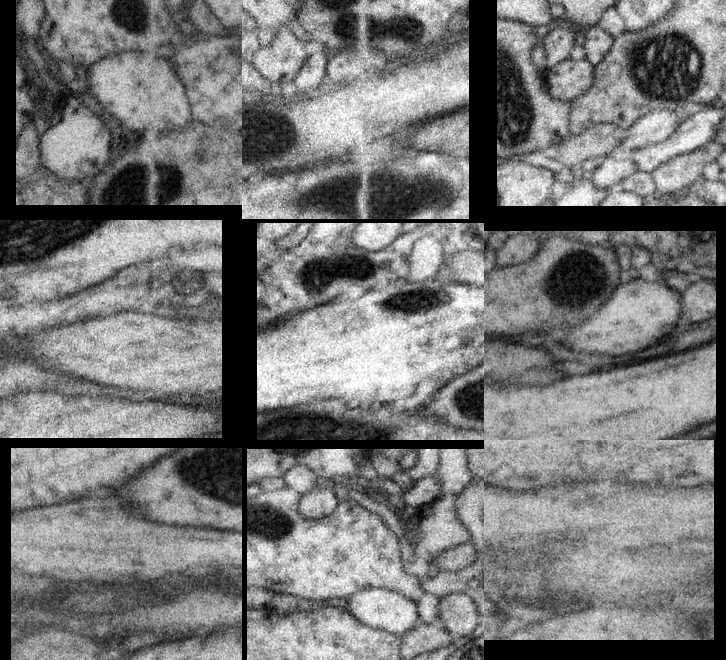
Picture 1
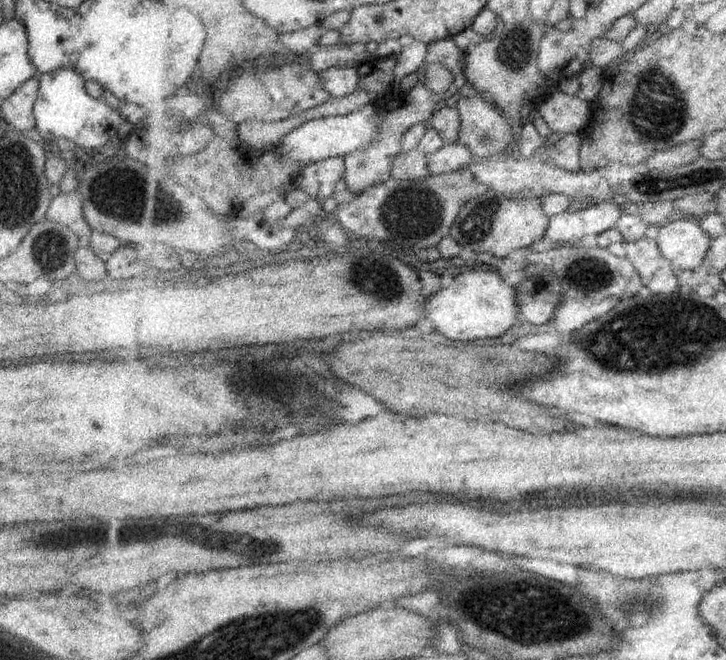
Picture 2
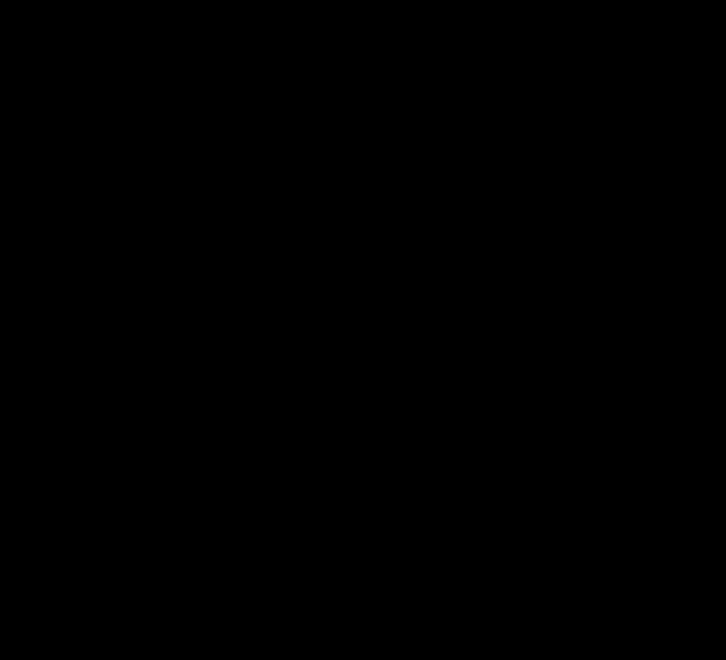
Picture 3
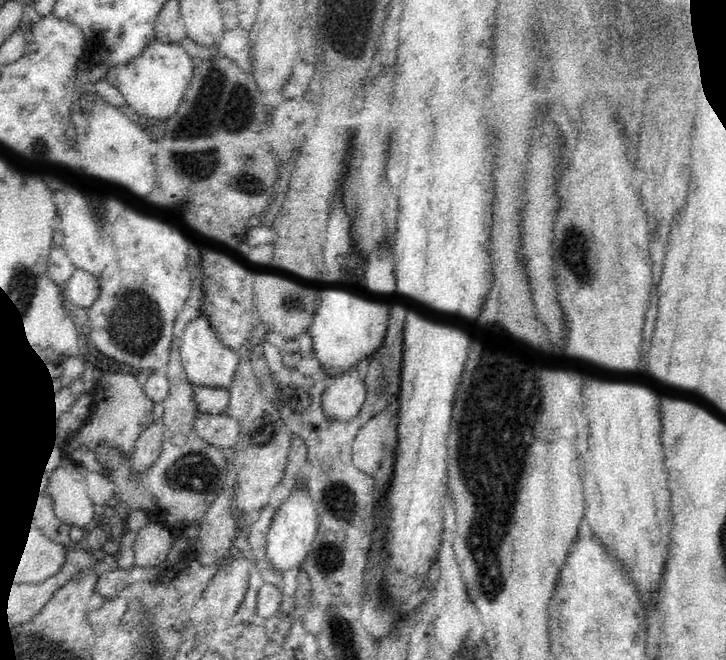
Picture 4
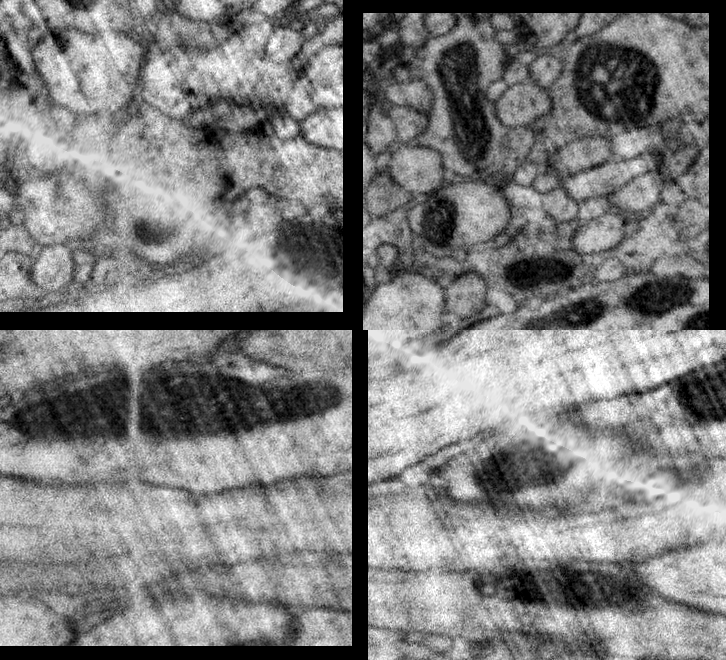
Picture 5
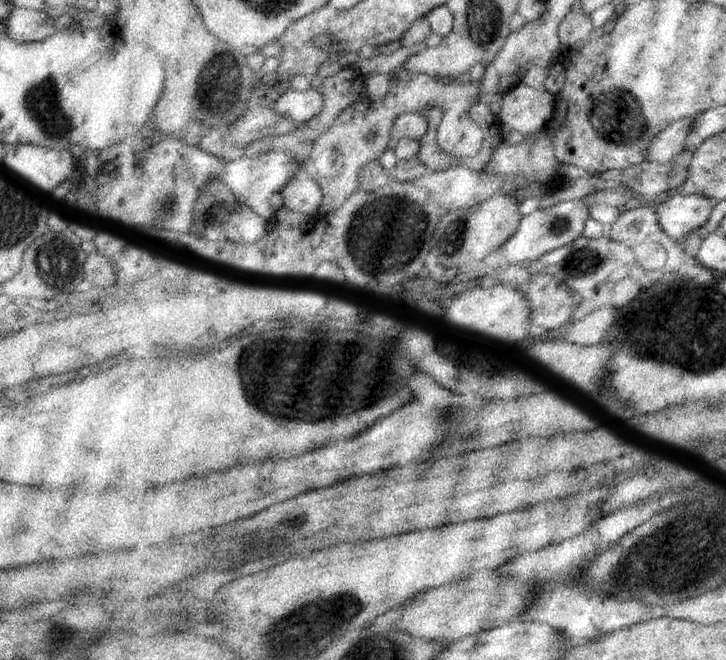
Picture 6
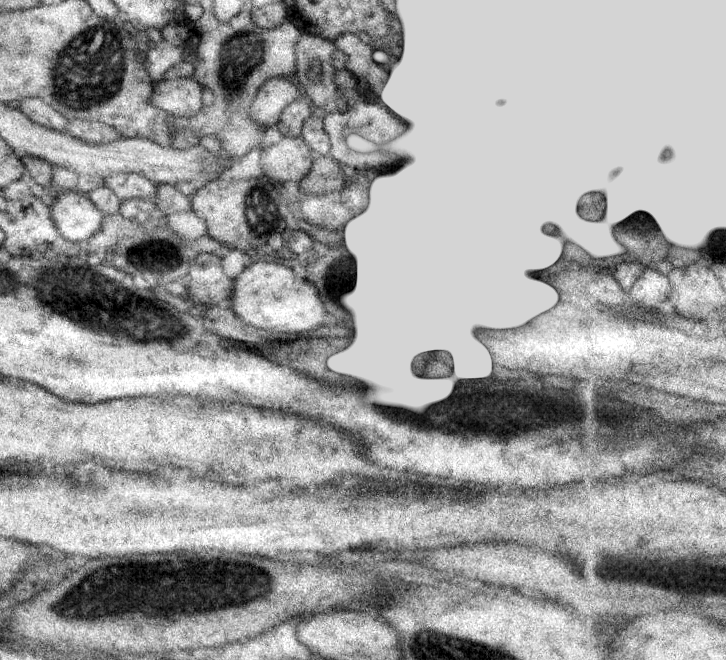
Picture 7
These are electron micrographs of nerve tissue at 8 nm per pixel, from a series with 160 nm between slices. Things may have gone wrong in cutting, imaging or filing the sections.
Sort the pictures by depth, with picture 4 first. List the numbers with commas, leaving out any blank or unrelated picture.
4, 1, 5, 7, 2, 6

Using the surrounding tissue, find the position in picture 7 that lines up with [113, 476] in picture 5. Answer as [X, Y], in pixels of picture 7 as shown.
[610, 486]

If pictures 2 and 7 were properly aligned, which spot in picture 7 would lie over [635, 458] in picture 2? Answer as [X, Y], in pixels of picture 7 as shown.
[78, 427]

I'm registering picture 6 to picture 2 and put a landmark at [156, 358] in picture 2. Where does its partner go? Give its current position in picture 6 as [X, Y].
[169, 358]

